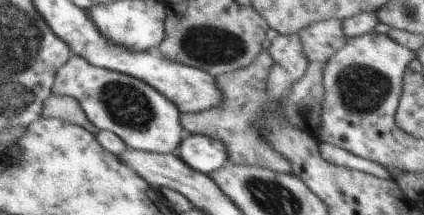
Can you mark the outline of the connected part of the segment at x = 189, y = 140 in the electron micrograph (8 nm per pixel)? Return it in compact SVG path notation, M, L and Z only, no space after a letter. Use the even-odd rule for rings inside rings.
M186 134L174 153L193 171L208 175L227 165L228 157L221 142L197 134Z

